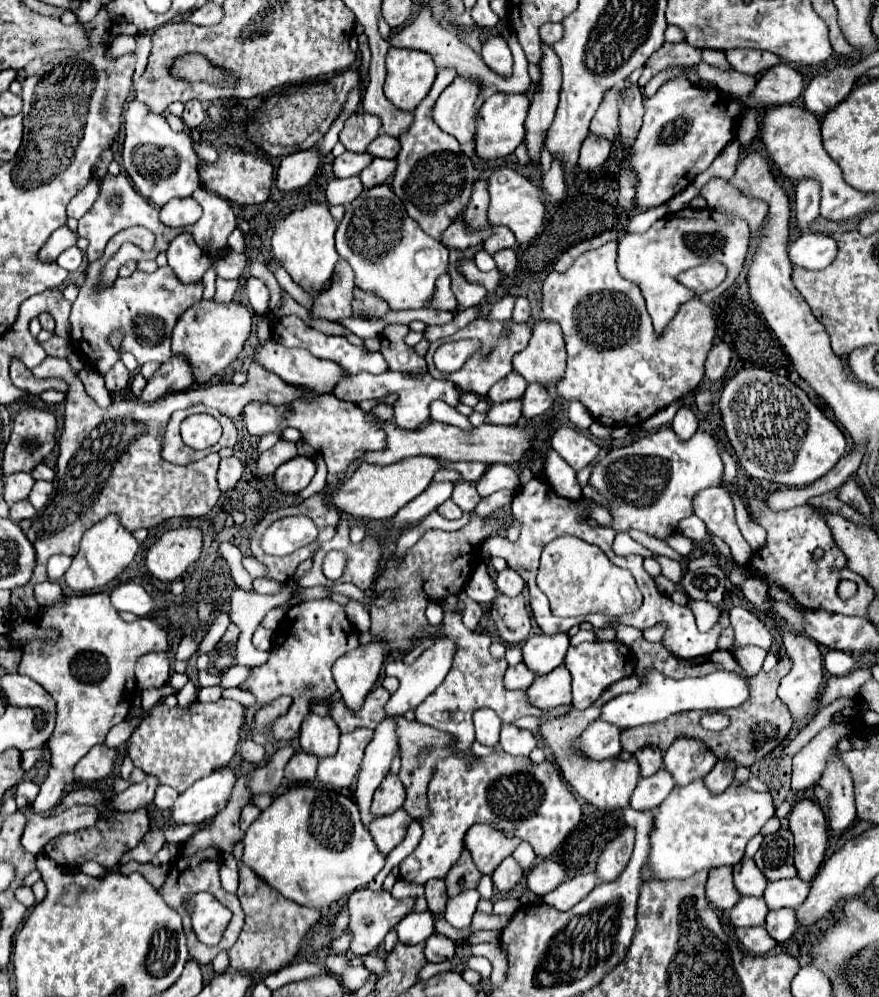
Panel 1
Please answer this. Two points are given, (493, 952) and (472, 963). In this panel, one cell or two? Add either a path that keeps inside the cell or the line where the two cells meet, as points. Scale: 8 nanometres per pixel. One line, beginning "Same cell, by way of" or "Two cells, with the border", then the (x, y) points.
Two cells, with the border (473, 954), (486, 957), (492, 964), (493, 969), (487, 982)

